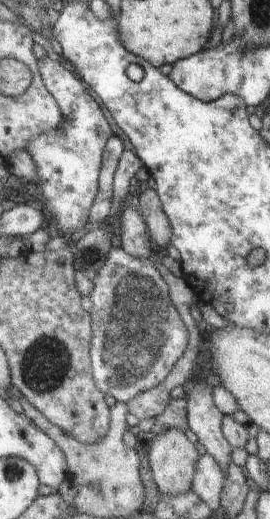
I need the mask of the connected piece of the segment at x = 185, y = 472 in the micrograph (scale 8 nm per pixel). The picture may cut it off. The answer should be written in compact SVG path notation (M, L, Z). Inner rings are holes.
M169 429L158 437L145 436L150 444L149 464L154 481L157 485L161 500L169 501L169 498L180 493L192 490L193 479L197 473L198 451L192 441L179 429Z

